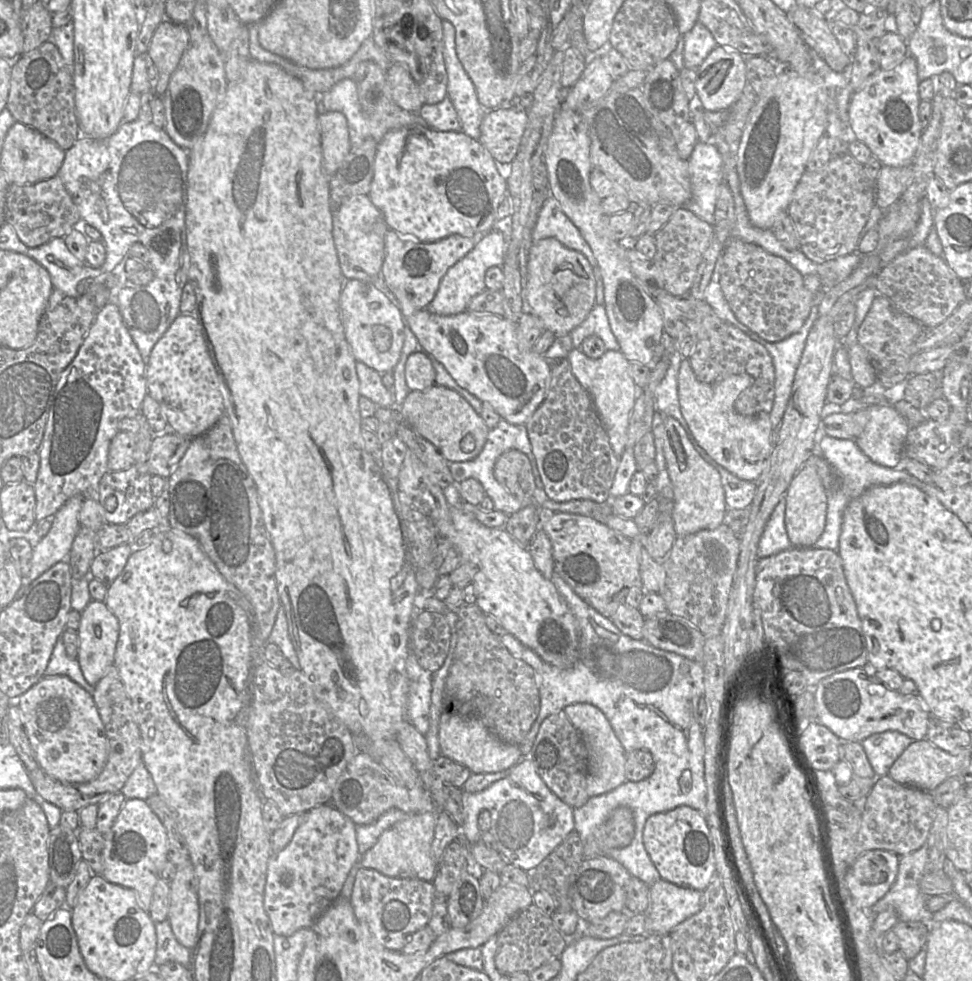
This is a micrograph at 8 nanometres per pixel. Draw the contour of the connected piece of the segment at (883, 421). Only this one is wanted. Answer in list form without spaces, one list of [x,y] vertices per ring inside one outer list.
[[[872,405],[866,409],[868,421],[855,442],[873,462],[894,468],[904,456],[910,427],[894,405]]]

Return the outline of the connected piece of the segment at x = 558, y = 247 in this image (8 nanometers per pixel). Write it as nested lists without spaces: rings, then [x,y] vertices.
[[[544,238],[532,242],[526,266],[523,287],[523,312],[537,316],[545,330],[553,332],[556,337],[569,334],[580,325],[595,305],[596,280],[588,259],[580,252],[569,249],[555,238]]]

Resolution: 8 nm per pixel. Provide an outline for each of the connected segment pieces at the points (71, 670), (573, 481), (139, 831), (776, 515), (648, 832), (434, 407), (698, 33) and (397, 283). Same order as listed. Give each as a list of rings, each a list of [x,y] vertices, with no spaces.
[[[62,634],[57,639],[48,666],[45,670],[45,676],[53,675],[68,676],[91,695],[94,693],[95,686],[90,685],[85,680],[78,660],[68,657],[65,651]]]
[[[567,358],[551,366],[543,402],[525,423],[547,497],[556,502],[593,500],[604,503],[619,465],[589,393],[573,375]]]
[[[132,798],[125,799],[124,804],[113,825],[104,836],[102,852],[102,876],[108,882],[130,888],[136,893],[140,907],[149,911],[154,886],[161,876],[161,871],[167,858],[167,832],[158,818],[147,804],[146,800]]]
[[[783,496],[771,514],[758,546],[758,557],[766,558],[792,547],[785,527],[786,498]]]
[[[689,806],[651,815],[643,829],[644,847],[661,879],[703,892],[716,873],[713,838],[704,816]]]
[[[435,384],[425,391],[410,391],[400,406],[400,413],[402,419],[432,443],[448,462],[474,459],[482,451],[490,430],[461,395]]]
[[[700,22],[683,35],[683,64],[685,68],[697,69],[717,46],[711,32]]]
[[[388,229],[384,239],[385,256],[381,278],[395,298],[405,296],[416,309],[425,309],[433,300],[448,269],[470,252],[477,240],[451,235],[435,242],[420,242]]]

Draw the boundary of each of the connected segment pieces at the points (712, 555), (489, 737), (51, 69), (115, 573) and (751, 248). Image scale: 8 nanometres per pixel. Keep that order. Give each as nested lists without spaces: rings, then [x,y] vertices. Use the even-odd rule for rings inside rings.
[[[726,524],[715,529],[704,529],[677,537],[669,555],[662,561],[665,582],[658,594],[663,598],[667,611],[682,617],[696,627],[705,638],[721,634],[728,608],[728,600],[740,553],[739,535]]]
[[[445,707],[439,724],[439,744],[442,756],[463,764],[471,773],[495,773],[515,766],[521,759],[518,745],[498,739],[480,720],[462,716]]]
[[[47,41],[11,62],[13,66],[6,109],[17,122],[34,128],[61,149],[68,150],[80,137],[80,128],[75,110],[73,75],[57,46]]]
[[[126,543],[96,555],[90,565],[90,577],[109,587],[122,573],[131,554],[131,546]]]
[[[722,183],[718,191],[715,209],[714,229],[728,229],[730,234],[722,251],[720,284],[723,294],[736,318],[761,338],[769,342],[779,342],[798,332],[808,318],[814,305],[814,294],[804,286],[804,276],[781,257],[774,256],[762,247],[731,237],[736,221],[733,196],[727,183]]]

